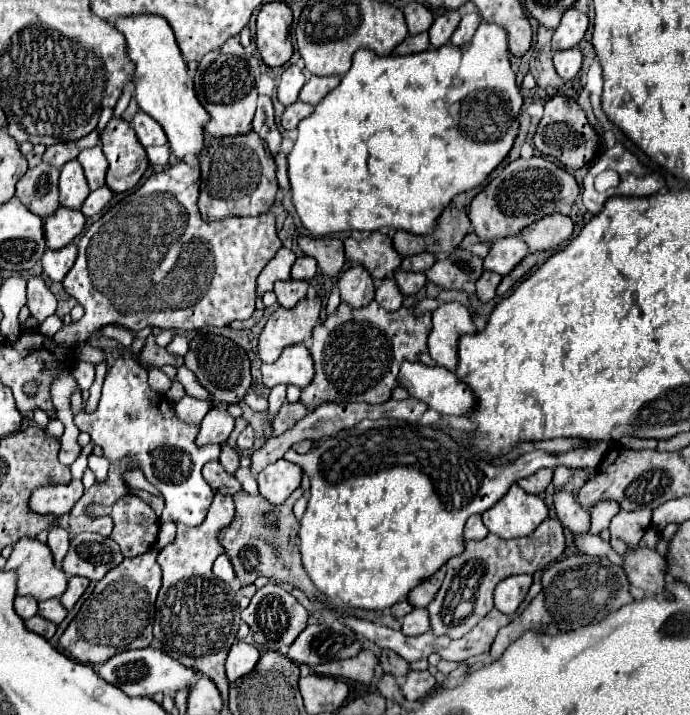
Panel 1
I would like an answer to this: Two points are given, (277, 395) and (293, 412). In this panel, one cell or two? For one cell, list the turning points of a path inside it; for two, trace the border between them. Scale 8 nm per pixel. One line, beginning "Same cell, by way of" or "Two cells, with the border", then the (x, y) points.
Two cells, with the border (274, 416), (277, 415), (278, 412), (280, 412), (280, 408), (286, 402)

